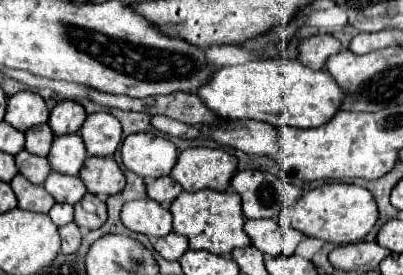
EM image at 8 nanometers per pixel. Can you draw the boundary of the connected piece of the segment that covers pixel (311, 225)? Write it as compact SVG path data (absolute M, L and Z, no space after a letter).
M326 183L302 195L286 213L286 221L292 229L302 231L308 237L316 237L334 245L358 243L374 227L378 219L378 207L372 193L364 187L348 183Z

